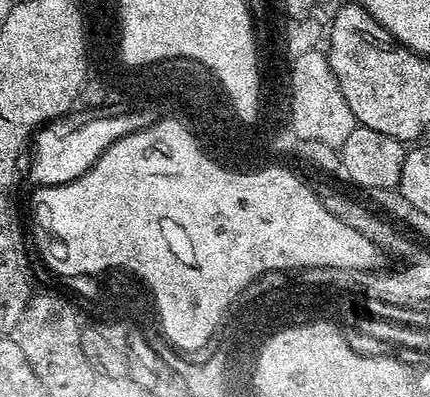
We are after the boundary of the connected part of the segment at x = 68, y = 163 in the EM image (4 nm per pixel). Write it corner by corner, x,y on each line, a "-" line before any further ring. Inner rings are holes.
129,108
120,115
89,120
74,129
65,129
57,124
50,124
39,129
32,142
34,159
30,162
30,178
34,181
33,185
35,187
59,186
84,176
93,168
95,160
112,144
116,144
121,138
132,132
140,132
148,128
154,121
156,121
156,114
153,109

